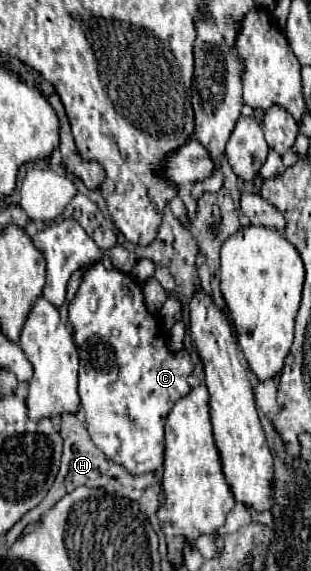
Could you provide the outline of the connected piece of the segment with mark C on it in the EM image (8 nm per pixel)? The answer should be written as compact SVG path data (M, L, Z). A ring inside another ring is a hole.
M100 262L86 272L82 286L68 304L68 326L74 330L74 342L82 354L78 396L92 442L110 462L118 462L132 476L160 470L164 462L166 416L174 402L190 392L188 376L194 370L190 354L184 348L176 352L168 348L160 318L144 304L142 286L130 274L116 268L106 270Z

